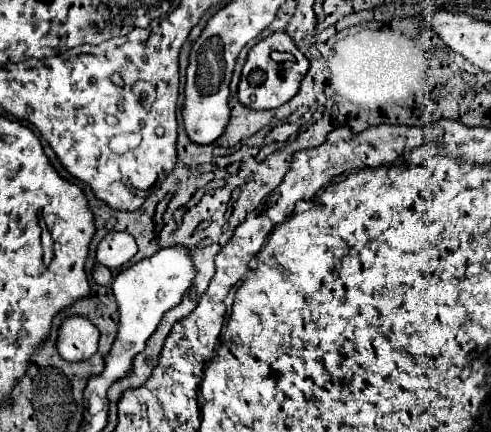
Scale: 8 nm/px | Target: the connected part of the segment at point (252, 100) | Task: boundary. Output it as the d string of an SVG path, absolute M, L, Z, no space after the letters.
M275 31L261 39L247 55L239 81L239 101L251 109L277 109L297 95L299 83L309 69L307 57L295 47L293 39L285 31Z

